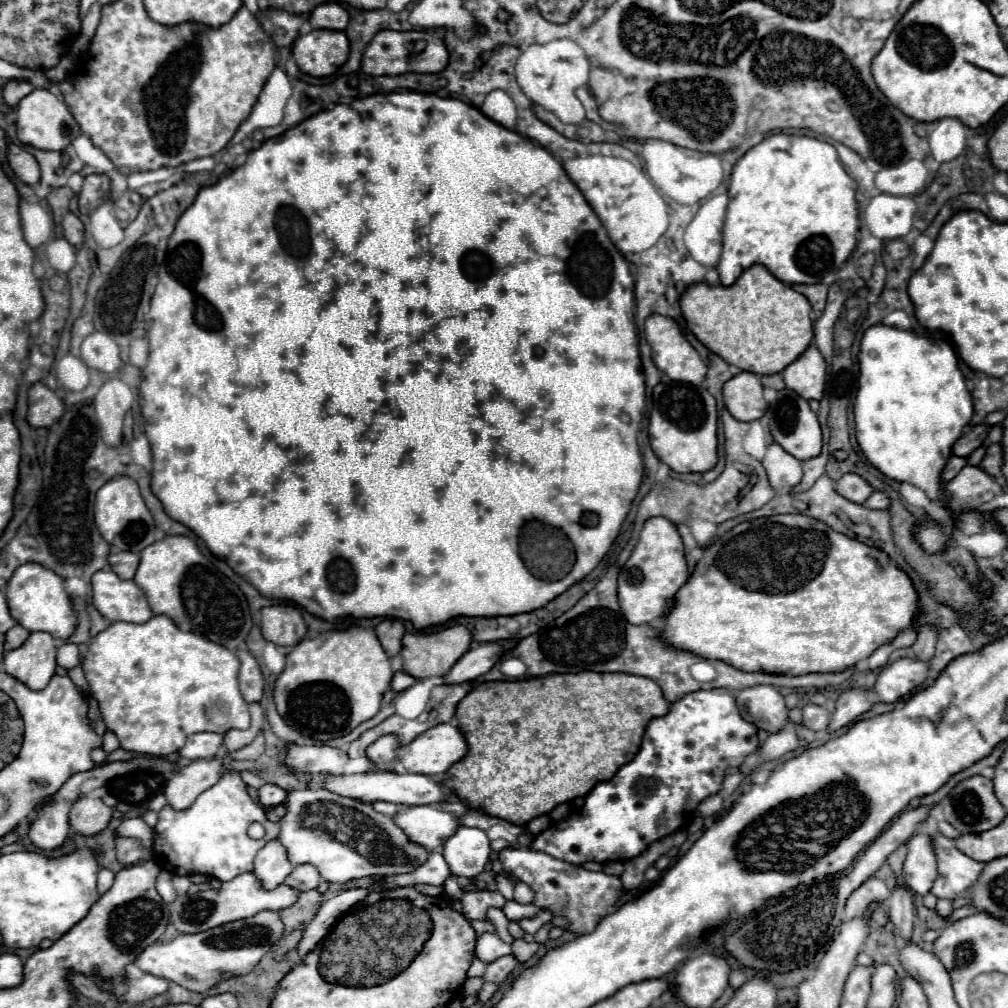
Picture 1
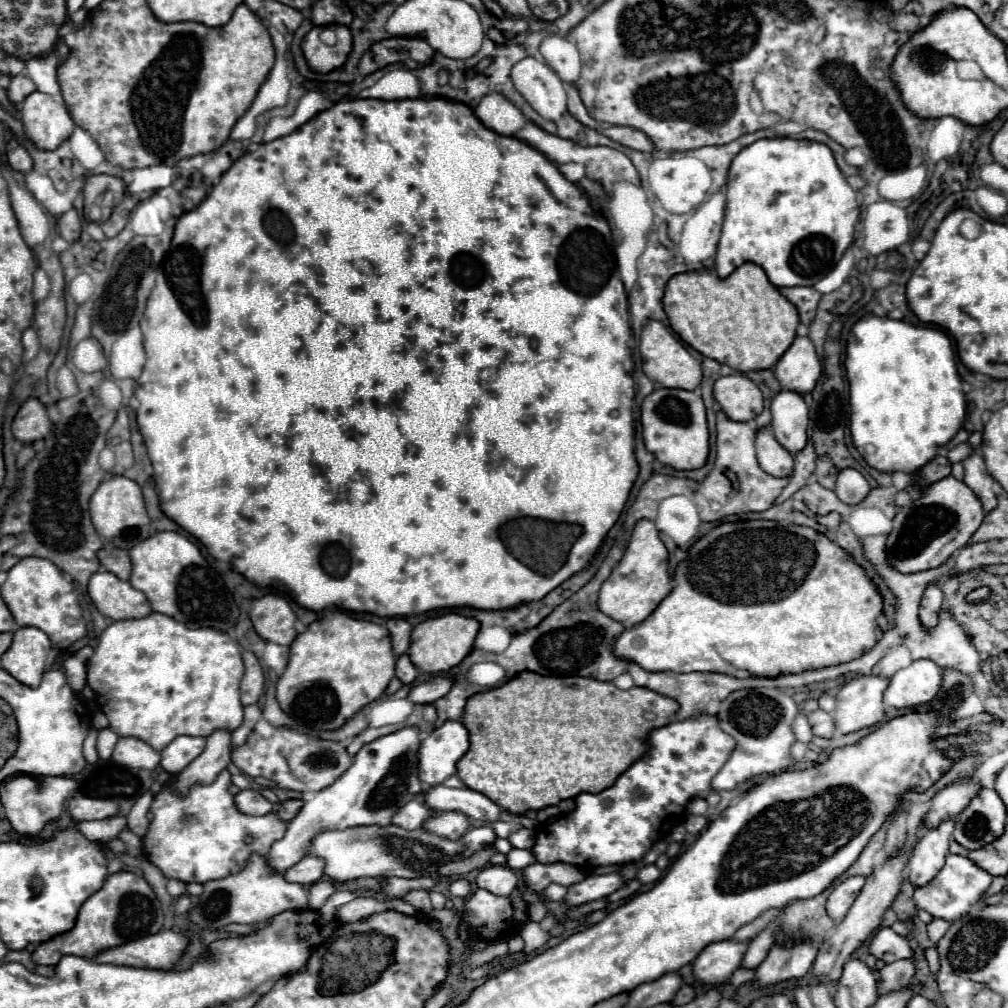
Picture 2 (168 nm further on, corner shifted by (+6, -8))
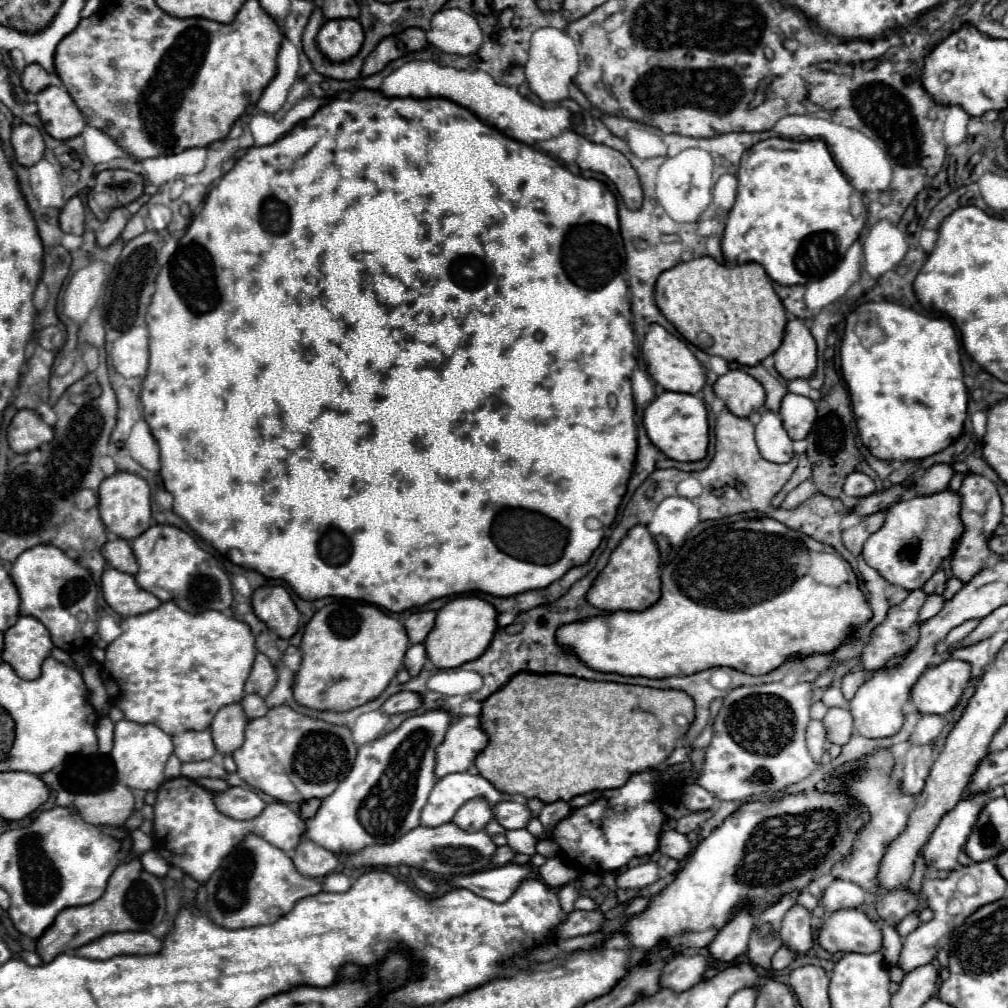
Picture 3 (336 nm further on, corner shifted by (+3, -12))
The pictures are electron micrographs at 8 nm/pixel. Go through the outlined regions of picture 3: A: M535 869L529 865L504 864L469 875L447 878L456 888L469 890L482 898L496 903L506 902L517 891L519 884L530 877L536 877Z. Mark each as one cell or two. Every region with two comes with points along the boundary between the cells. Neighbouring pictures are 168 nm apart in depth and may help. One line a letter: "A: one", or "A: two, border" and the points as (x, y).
A: one

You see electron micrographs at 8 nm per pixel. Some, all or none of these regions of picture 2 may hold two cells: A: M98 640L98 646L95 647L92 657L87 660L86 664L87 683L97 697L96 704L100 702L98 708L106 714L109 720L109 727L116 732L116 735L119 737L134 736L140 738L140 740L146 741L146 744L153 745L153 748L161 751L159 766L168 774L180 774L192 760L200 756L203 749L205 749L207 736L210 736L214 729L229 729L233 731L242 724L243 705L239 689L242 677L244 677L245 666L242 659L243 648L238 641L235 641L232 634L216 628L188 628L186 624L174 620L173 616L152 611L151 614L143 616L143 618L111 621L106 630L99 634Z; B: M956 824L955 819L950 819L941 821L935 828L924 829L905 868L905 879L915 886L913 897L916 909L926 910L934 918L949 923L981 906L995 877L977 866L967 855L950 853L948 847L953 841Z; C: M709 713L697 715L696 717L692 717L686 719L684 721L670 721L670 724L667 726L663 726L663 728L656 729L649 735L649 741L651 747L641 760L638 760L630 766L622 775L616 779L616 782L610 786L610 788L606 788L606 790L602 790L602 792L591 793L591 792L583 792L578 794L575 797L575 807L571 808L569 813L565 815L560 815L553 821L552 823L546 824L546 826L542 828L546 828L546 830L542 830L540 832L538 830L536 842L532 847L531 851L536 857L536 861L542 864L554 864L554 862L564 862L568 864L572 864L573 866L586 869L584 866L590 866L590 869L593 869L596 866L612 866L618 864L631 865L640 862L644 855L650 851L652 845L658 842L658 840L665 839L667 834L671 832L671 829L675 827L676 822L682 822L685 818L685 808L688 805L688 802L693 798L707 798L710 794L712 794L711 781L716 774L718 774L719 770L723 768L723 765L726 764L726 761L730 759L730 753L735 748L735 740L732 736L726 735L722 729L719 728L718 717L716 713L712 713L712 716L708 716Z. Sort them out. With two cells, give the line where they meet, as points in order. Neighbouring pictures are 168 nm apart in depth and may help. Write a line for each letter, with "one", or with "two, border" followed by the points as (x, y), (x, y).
A: two, border (206, 737), (187, 734), (177, 735), (160, 750)
B: two, border (950, 854), (945, 858), (943, 865), (926, 883), (915, 887)
C: one

